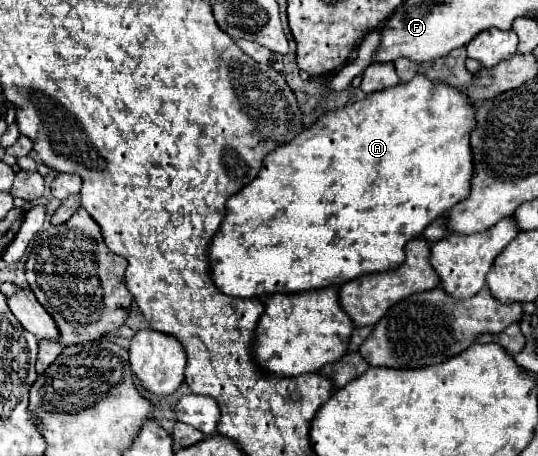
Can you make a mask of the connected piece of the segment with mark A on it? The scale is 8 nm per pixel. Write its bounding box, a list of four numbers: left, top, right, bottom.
[208,75,476,297]

